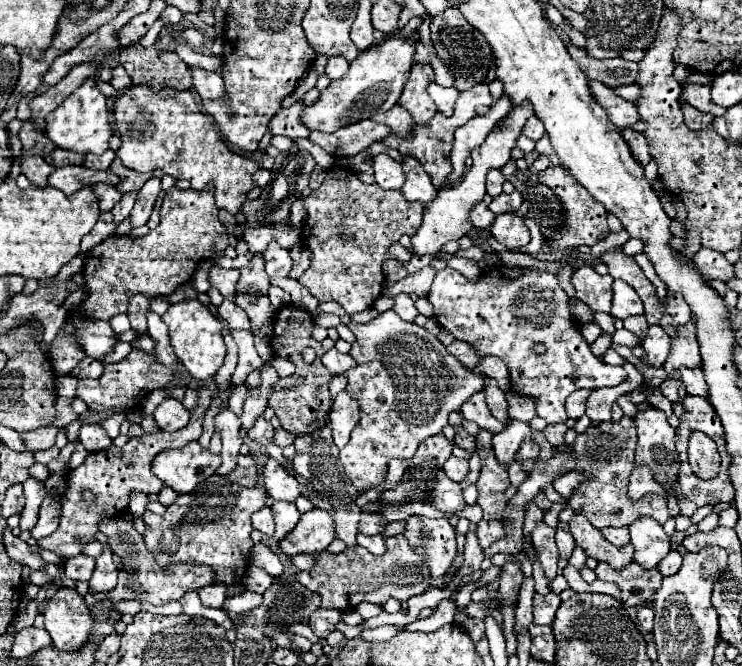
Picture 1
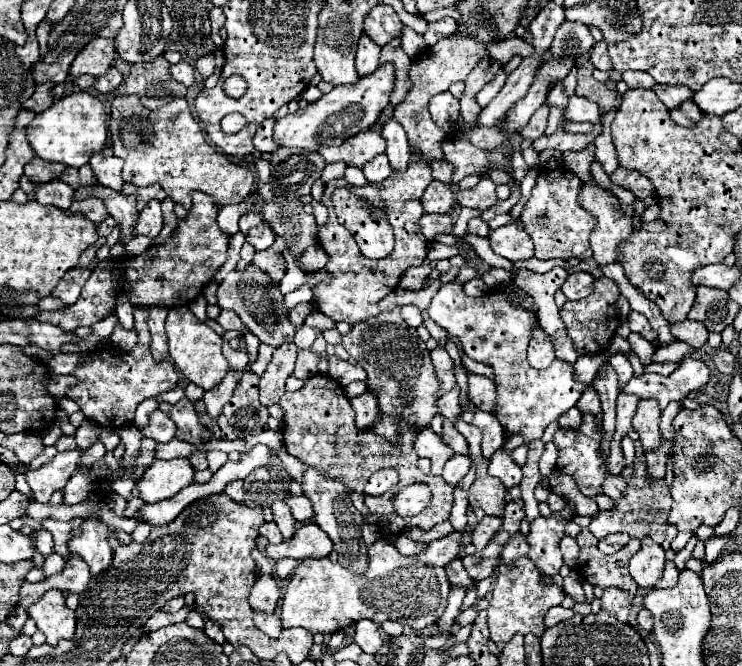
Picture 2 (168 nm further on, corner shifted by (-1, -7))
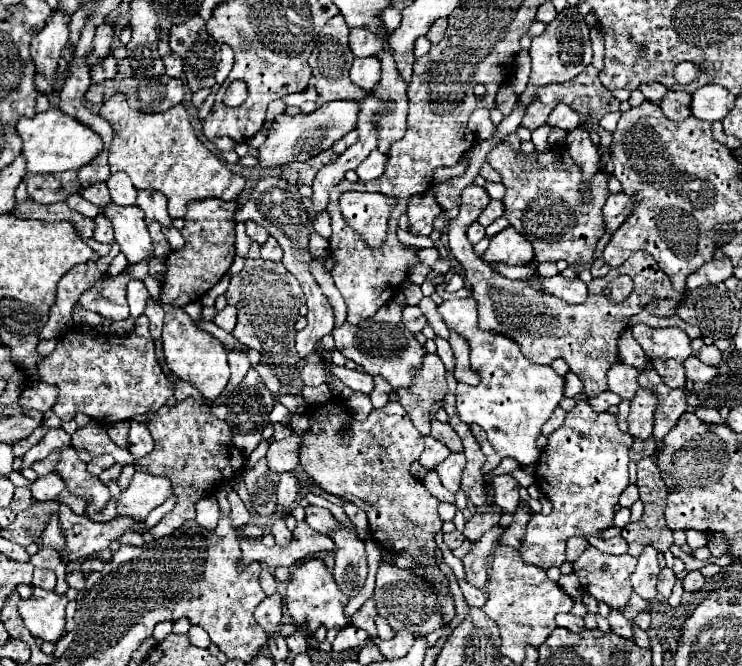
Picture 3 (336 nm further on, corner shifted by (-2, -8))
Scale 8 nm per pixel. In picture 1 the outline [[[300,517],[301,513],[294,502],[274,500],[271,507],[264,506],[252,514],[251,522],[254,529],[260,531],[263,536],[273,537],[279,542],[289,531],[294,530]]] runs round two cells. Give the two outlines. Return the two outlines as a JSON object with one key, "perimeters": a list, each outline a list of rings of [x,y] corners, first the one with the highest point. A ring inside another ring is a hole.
{"perimeters":[[[[274,500],[270,507],[275,521],[275,533],[273,538],[276,542],[281,541],[289,531],[293,531],[298,520],[300,520],[301,513],[296,508],[294,502],[281,502]]],[[[264,506],[263,509],[252,514],[251,522],[254,529],[260,531],[263,536],[273,537],[275,533],[275,521],[273,519],[272,510],[270,507]]]]}

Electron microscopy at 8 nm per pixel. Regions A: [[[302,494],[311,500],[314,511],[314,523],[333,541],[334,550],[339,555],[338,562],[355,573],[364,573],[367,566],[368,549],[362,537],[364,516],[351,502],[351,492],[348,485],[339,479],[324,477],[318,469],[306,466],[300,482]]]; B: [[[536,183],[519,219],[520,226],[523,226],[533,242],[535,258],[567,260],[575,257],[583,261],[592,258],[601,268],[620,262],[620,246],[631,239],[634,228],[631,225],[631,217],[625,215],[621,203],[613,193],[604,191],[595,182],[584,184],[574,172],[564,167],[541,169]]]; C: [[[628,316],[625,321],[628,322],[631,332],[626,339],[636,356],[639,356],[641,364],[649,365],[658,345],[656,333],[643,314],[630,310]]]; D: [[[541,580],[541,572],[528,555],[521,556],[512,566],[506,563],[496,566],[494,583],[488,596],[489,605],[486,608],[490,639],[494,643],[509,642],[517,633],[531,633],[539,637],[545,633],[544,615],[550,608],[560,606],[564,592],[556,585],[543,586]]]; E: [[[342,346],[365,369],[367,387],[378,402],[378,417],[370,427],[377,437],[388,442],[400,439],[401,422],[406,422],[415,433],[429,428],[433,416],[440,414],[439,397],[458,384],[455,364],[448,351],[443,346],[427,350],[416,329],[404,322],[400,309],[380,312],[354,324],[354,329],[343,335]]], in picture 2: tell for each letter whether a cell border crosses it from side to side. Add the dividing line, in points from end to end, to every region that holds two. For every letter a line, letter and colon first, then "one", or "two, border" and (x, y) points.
A: one
B: two, border (583, 183), (578, 193), (578, 201), (595, 219), (595, 224), (588, 237), (592, 257)
C: two, border (631, 332), (640, 333), (656, 346)
D: one
E: two, border (430, 351), (431, 365), (439, 381), (438, 393), (440, 395)

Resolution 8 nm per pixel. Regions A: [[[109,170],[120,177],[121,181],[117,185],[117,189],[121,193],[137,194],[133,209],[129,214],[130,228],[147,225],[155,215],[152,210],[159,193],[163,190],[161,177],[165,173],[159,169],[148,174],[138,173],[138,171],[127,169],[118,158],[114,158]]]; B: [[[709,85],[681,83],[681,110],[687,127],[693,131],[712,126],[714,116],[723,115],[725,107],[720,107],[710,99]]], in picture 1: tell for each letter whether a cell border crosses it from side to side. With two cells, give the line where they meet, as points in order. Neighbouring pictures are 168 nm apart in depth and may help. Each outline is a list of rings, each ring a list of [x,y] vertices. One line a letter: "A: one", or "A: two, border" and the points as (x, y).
A: two, border (160, 179), (152, 176), (136, 193)
B: two, border (682, 102), (685, 101), (699, 110), (709, 112), (713, 116)

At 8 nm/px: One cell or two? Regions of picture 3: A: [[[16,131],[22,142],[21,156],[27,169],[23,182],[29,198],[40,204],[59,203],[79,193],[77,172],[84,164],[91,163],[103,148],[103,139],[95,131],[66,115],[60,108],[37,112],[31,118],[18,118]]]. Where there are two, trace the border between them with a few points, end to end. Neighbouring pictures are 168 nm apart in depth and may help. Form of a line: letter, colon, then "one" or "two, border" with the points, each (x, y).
A: two, border (27, 172), (61, 173), (68, 169), (73, 169), (76, 172)

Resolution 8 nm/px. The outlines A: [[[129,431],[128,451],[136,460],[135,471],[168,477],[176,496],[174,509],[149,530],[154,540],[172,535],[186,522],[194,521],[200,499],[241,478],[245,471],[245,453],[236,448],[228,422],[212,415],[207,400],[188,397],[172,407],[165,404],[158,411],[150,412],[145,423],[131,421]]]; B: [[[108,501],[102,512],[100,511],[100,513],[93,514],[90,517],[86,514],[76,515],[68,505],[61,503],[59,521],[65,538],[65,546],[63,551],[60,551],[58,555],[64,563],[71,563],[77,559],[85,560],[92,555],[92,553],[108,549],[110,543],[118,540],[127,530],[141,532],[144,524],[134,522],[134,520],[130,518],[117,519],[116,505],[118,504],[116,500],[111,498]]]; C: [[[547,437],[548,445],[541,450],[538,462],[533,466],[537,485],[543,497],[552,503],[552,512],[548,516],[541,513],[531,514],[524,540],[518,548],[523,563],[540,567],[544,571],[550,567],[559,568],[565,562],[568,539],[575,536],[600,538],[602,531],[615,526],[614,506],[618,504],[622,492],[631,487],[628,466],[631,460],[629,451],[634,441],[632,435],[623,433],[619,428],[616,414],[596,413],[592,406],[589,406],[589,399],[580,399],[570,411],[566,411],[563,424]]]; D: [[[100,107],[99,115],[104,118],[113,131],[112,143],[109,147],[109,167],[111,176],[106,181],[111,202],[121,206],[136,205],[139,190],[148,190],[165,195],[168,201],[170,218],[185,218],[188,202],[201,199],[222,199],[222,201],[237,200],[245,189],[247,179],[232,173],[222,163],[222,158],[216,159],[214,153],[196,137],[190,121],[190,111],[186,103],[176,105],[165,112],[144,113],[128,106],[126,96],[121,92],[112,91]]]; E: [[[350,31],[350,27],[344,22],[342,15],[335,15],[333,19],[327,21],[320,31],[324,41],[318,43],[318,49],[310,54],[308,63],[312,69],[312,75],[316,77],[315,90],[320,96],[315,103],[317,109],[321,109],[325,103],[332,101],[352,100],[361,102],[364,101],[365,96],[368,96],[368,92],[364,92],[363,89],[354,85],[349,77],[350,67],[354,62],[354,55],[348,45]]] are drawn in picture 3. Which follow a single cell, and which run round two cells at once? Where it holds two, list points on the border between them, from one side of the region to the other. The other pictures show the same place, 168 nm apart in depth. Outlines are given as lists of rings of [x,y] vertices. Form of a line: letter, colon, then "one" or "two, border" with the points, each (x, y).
A: two, border (145, 423), (147, 430), (151, 434), (154, 446), (148, 454), (136, 460)
B: two, border (88, 519), (94, 522), (106, 522), (110, 519), (116, 519)
C: one
D: two, border (111, 174), (123, 172), (138, 190)
E: one

